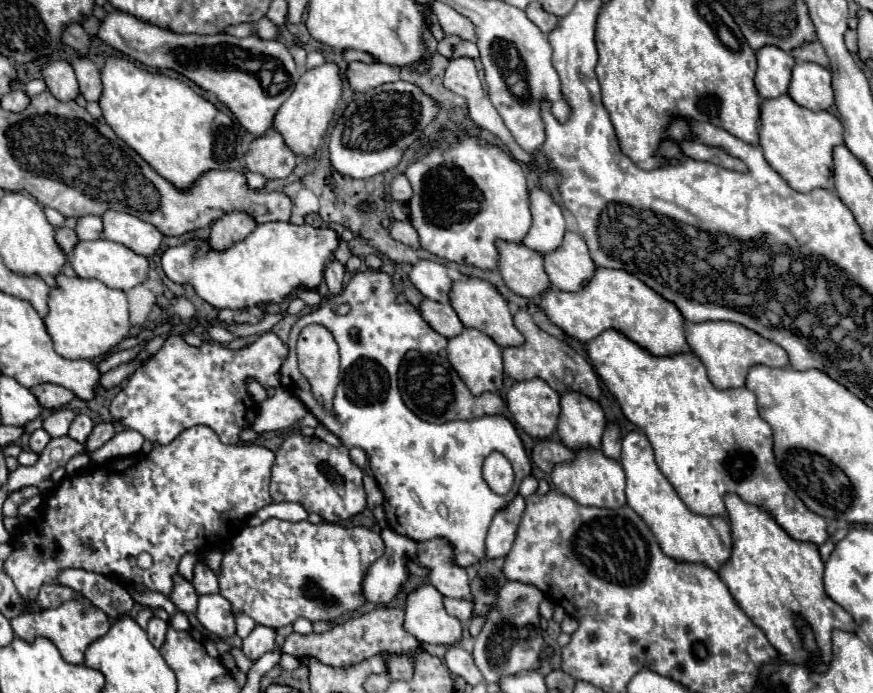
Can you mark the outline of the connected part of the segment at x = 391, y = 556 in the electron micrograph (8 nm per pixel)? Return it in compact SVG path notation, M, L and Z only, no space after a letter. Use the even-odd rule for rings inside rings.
M389 527L381 531L388 531L388 534L382 534L386 540L386 552L382 558L370 564L362 580L362 594L366 602L372 604L388 604L398 594L408 576L406 560L408 556L416 556L416 542L412 538L404 538Z

